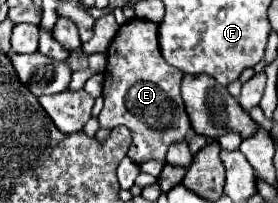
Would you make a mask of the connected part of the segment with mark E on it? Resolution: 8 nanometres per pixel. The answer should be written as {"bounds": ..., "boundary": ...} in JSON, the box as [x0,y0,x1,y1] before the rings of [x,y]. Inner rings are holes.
{"bounds":[98,18,190,165],"boundary":[[[134,18],[128,23],[124,23],[118,29],[118,35],[112,39],[110,47],[108,47],[108,63],[106,63],[106,73],[104,73],[104,109],[98,115],[100,125],[102,127],[118,127],[118,125],[126,125],[132,133],[132,147],[130,147],[130,159],[138,165],[150,161],[150,159],[164,159],[168,145],[172,145],[174,141],[180,141],[188,135],[190,131],[190,121],[188,115],[184,111],[184,103],[180,97],[180,81],[182,81],[182,73],[176,71],[174,67],[170,67],[162,53],[160,53],[160,45],[158,45],[158,25],[154,21],[146,19]]]}

